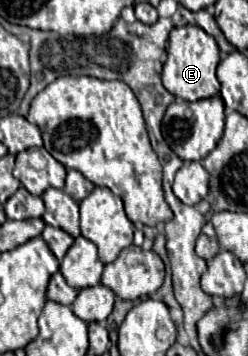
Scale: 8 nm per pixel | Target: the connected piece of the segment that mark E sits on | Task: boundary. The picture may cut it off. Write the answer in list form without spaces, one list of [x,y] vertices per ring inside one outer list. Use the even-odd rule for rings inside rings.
[[[184,25],[184,27],[172,29],[166,53],[168,53],[168,59],[164,63],[162,83],[174,97],[180,97],[184,101],[198,101],[198,99],[214,97],[220,91],[220,83],[216,79],[220,49],[214,37],[208,35],[204,29],[196,25]]]

